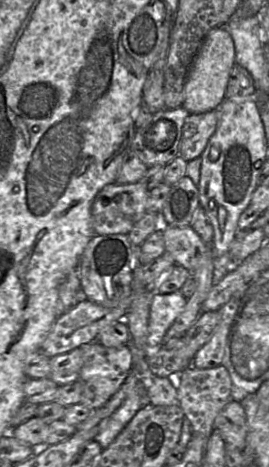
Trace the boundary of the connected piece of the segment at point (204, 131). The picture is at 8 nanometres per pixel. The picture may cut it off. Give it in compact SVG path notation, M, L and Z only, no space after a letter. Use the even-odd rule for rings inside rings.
M217 110L189 114L182 128L178 154L188 162L200 157L217 125Z

